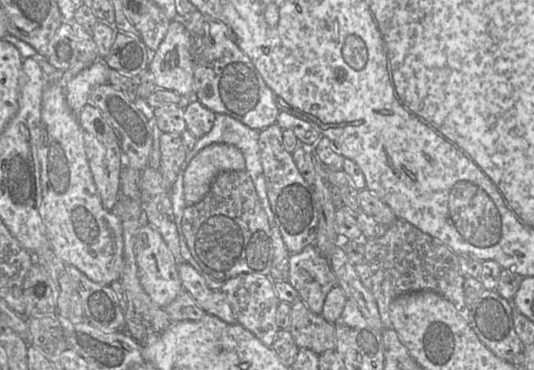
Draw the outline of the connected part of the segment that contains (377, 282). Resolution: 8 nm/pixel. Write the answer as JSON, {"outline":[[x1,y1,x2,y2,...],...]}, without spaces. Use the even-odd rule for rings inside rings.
{"outline":[[397,219,387,232,378,238,365,239,364,263,372,272,371,287,381,320,386,328,392,328,389,308,391,302,405,293,433,291,451,301,459,315,469,323,470,308,465,302,462,274,458,255,442,242,422,232,411,223]]}

